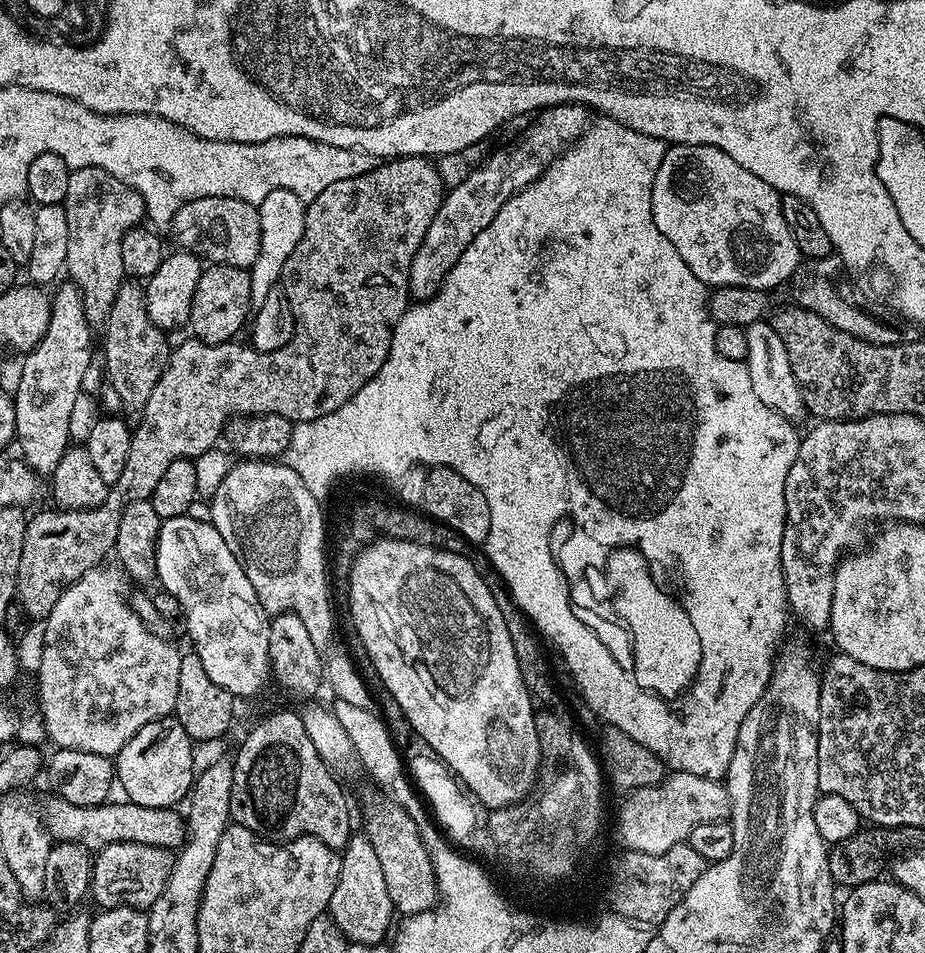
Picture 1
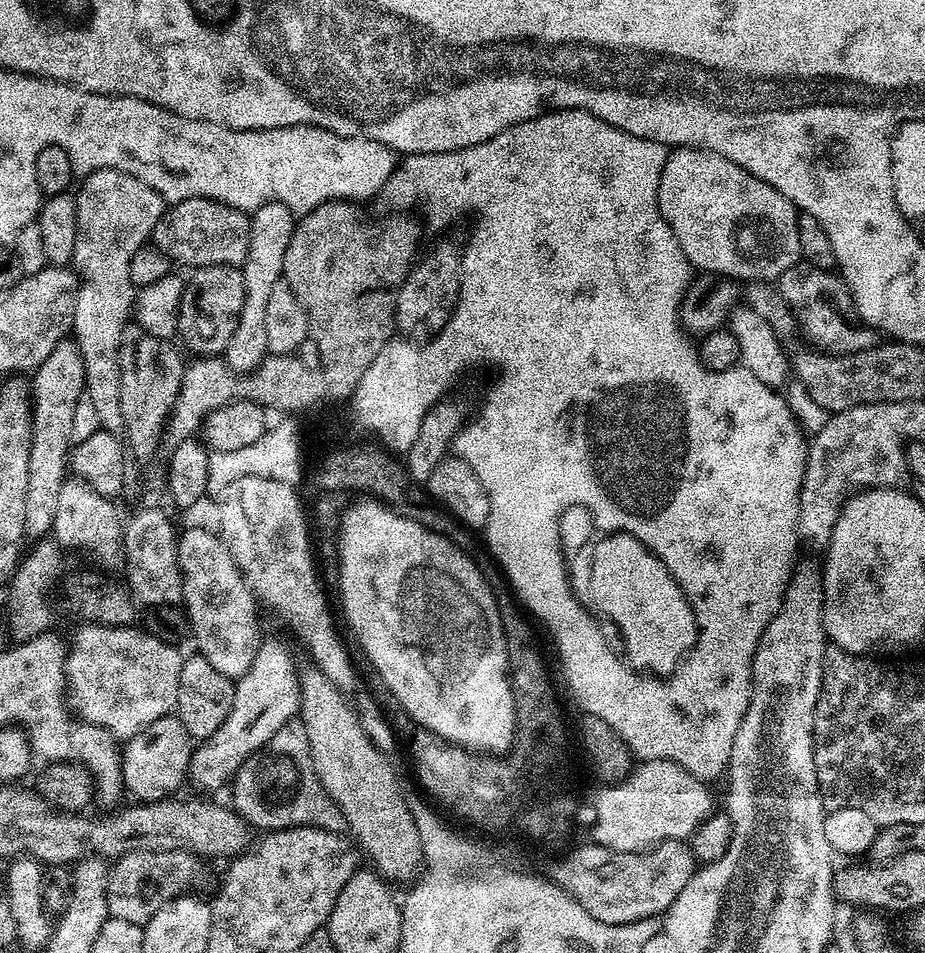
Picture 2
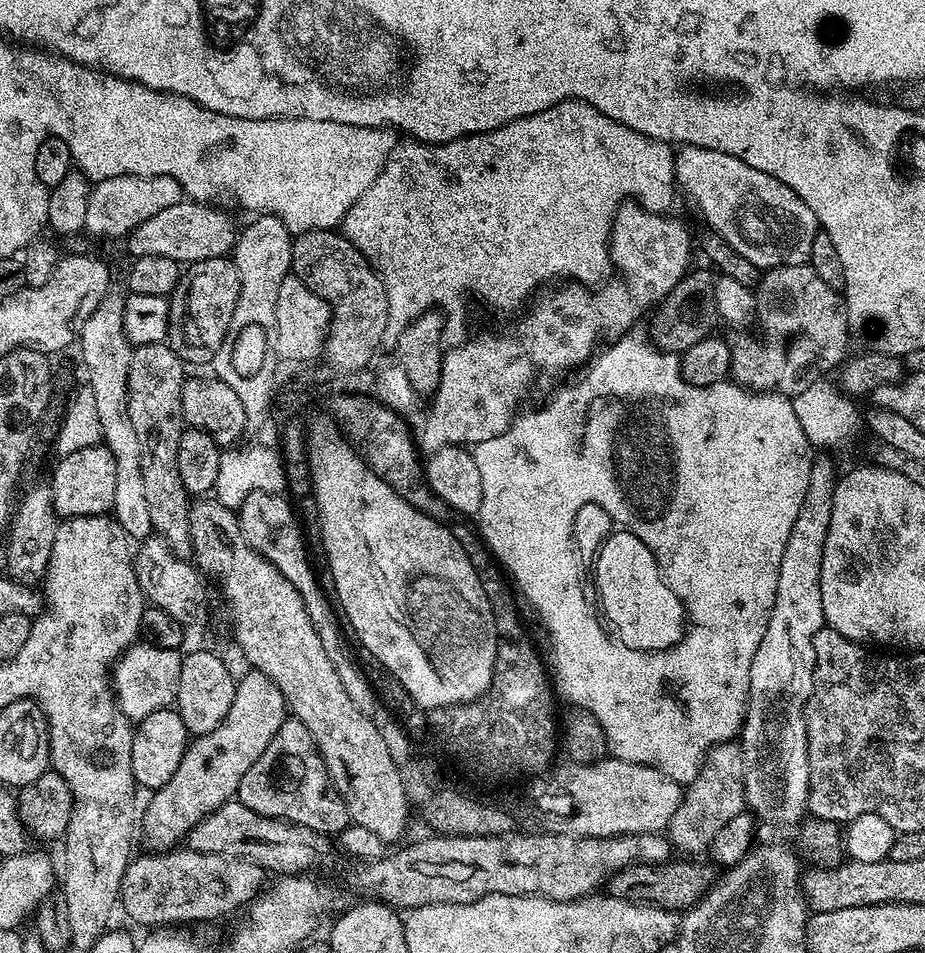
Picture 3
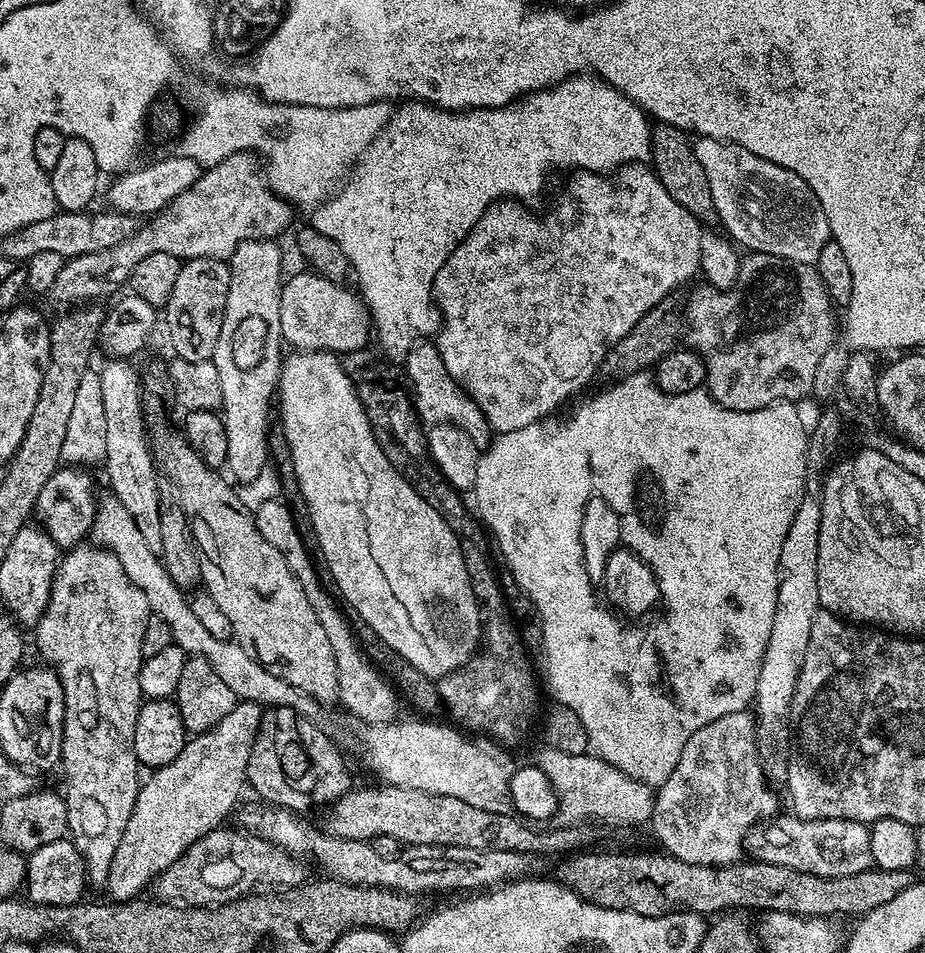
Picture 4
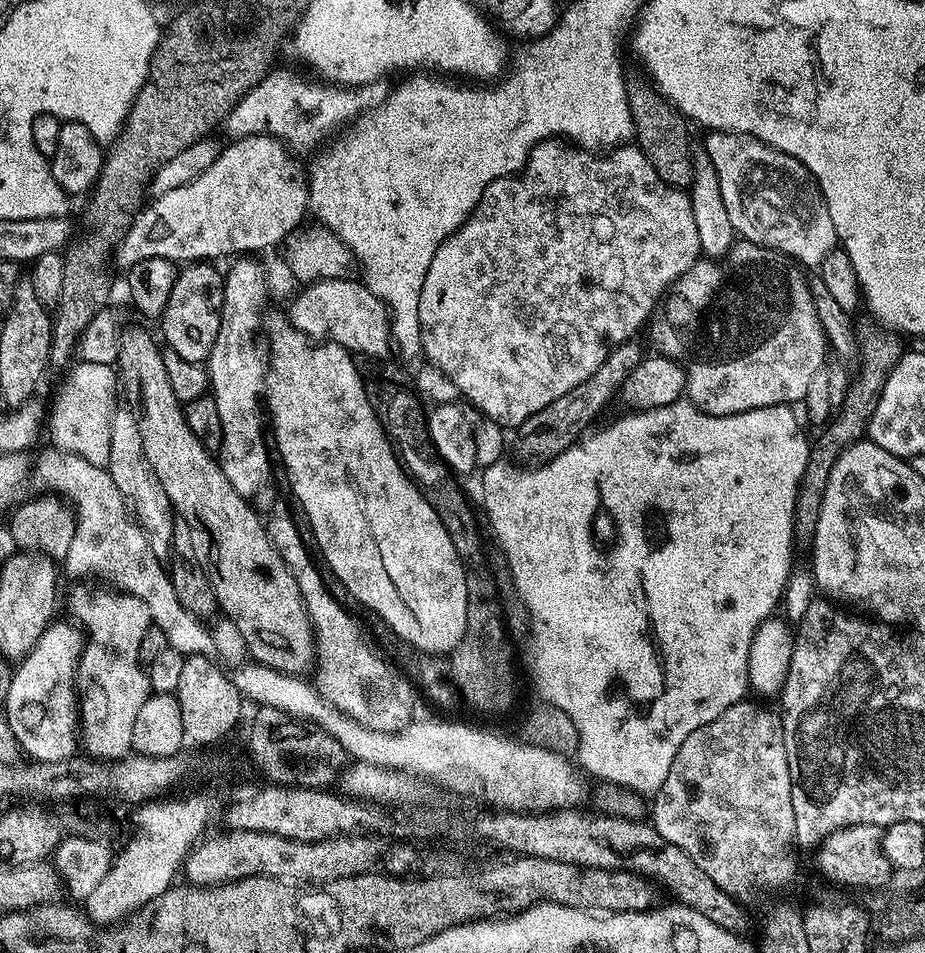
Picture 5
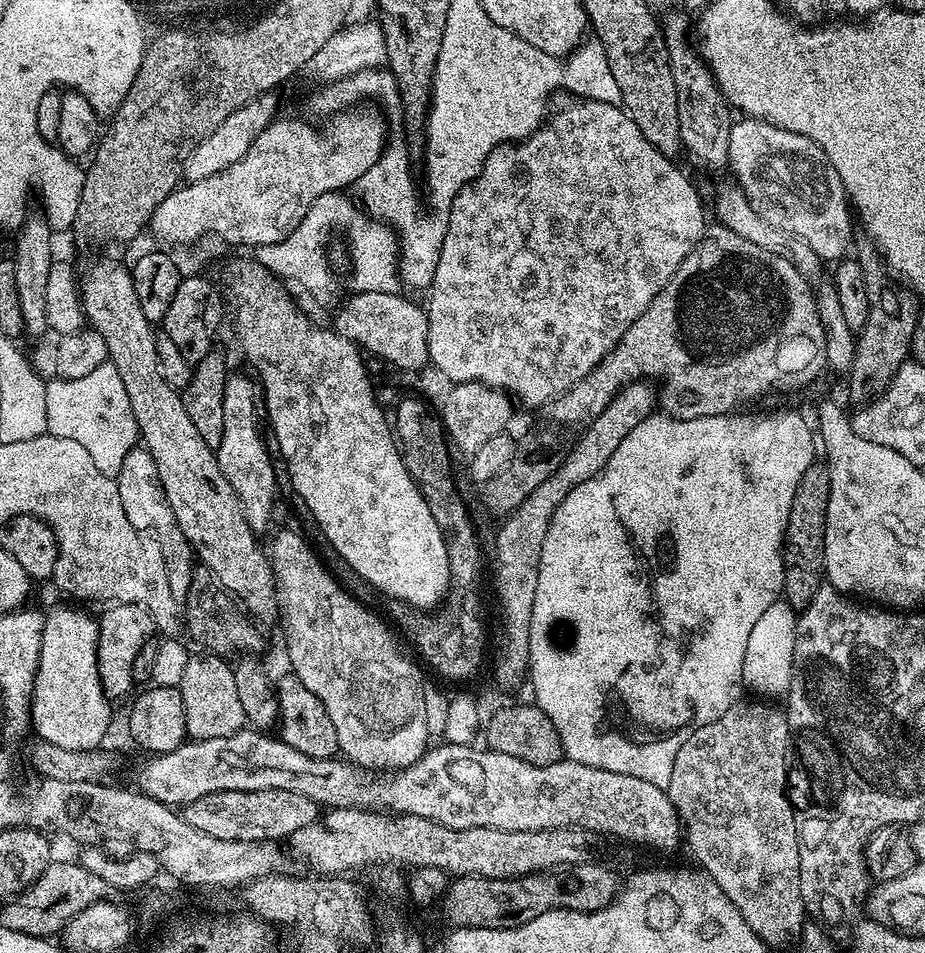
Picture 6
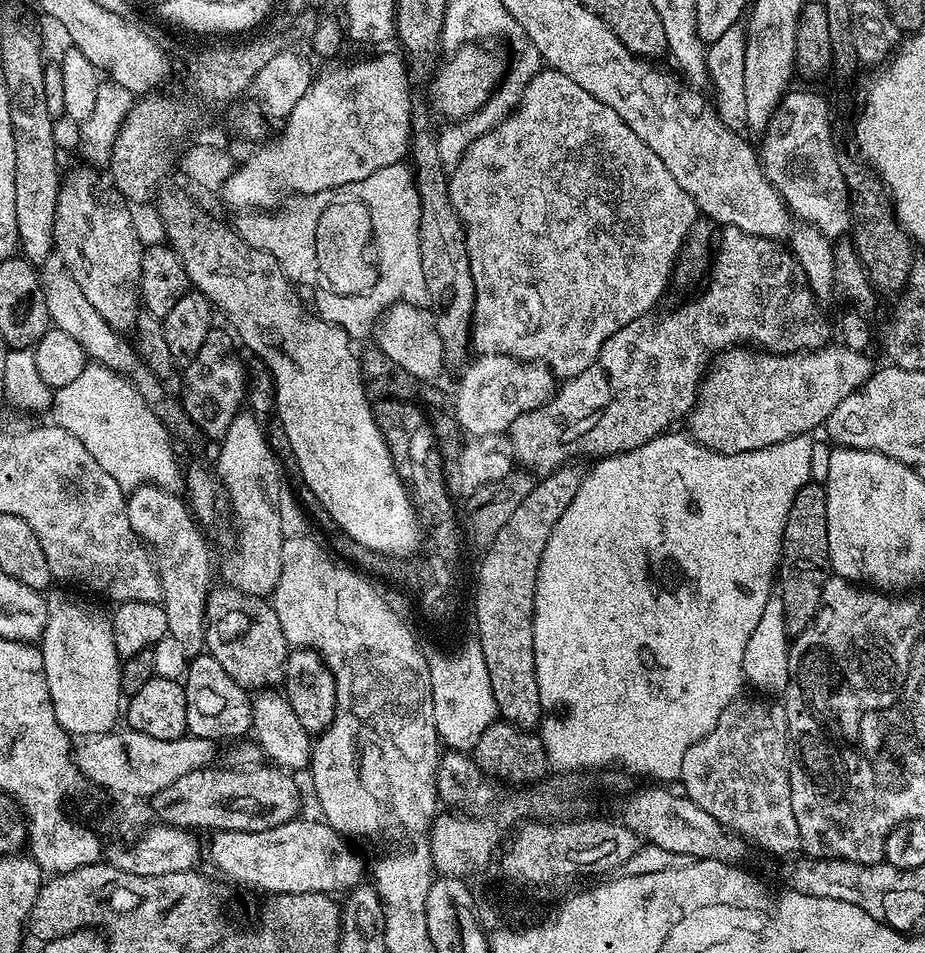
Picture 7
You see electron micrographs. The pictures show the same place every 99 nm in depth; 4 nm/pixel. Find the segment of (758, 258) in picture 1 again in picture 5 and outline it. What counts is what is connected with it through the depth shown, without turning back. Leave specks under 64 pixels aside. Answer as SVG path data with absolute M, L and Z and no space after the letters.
M709 131L707 159L714 162L714 168L722 186L722 200L726 202L726 214L730 214L733 233L750 244L762 244L770 248L779 249L783 255L806 264L815 269L830 254L833 247L833 237L836 227L830 218L828 204L824 200L824 193L819 187L808 188L807 179L800 180L806 169L796 157L767 144L766 142L749 136L746 132L718 132Z

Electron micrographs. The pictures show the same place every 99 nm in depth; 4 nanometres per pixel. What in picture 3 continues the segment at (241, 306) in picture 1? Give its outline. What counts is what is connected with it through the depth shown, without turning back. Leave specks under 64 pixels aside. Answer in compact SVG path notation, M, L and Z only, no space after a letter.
M228 256L199 260L181 271L178 286L172 291L168 302L170 318L166 343L185 365L207 365L216 357L222 338L226 338L230 318L234 318L239 289L238 270Z

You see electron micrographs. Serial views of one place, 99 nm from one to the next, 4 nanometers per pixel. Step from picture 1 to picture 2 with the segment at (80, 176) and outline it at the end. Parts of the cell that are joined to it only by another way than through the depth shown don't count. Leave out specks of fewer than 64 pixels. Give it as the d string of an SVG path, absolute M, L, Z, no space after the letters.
M109 168L94 170L89 176L83 177L79 181L79 184L80 192L77 191L75 193L76 213L78 214L78 238L74 238L74 254L72 255L72 264L78 273L78 287L76 290L76 301L74 302L71 335L74 337L78 350L82 354L82 362L84 363L84 391L94 402L94 410L100 419L100 427L106 432L119 433L123 429L124 423L122 422L122 380L120 378L120 371L118 370L118 354L120 353L120 343L124 340L124 333L129 327L130 317L134 312L134 285L130 278L130 258L134 258L134 254L138 254L138 250L151 241L154 226L163 218L166 211L166 201L160 197L158 190L146 186L146 182L138 182L138 178L134 178L122 170L110 170Z

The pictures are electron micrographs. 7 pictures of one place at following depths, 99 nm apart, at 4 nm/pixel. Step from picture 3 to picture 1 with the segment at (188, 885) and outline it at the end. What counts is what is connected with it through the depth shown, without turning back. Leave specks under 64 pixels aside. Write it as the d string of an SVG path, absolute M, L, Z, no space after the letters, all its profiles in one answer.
M118 842L101 848L92 860L91 899L96 899L101 909L117 908L119 904L124 904L128 908L147 910L152 907L158 894L166 890L173 863L173 853L158 846Z

